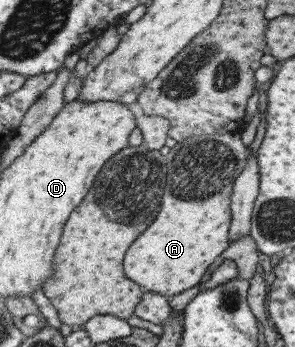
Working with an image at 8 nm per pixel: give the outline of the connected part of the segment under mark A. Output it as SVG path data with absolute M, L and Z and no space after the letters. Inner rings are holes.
M236 179L226 183L212 197L182 201L172 195L172 181L164 189L162 209L154 223L132 243L124 257L124 276L138 284L145 292L156 292L171 298L198 286L208 267L228 249L230 217L230 193Z

